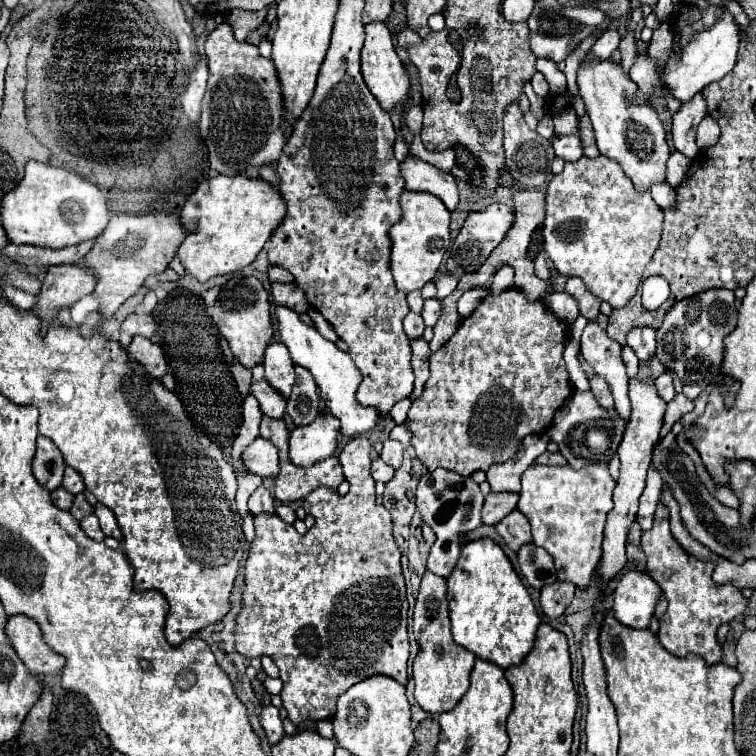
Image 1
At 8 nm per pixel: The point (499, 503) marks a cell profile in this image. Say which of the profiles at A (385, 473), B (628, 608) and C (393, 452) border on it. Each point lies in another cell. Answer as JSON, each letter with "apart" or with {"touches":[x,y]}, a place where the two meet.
{"A":"apart","B":"apart","C":"apart"}

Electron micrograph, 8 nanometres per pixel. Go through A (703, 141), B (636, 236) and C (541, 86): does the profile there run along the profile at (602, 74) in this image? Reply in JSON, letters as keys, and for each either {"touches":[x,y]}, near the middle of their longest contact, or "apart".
{"A":"apart","B":{"touches":[624,173]},"C":"apart"}

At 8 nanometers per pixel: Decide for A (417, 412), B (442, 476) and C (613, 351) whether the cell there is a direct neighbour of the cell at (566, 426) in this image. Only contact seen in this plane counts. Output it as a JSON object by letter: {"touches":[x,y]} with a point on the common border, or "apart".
{"A":{"touches":[557,410]},"B":"apart","C":{"touches":[620,414]}}

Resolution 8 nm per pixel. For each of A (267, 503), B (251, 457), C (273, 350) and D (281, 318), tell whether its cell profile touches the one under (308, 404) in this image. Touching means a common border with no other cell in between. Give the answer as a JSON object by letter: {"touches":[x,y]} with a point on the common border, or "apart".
{"A":"apart","B":"apart","C":{"touches":[294,381]},"D":{"touches":[312,376]}}

